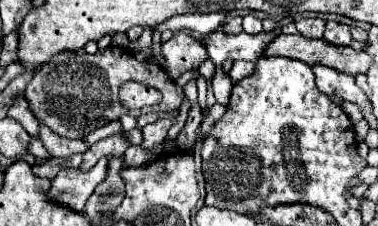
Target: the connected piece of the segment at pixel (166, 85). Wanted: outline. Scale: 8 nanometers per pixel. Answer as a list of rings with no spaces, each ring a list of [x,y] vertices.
[[[119,47],[99,49],[95,55],[87,55],[85,51],[63,51],[63,55],[53,57],[47,67],[41,67],[33,75],[25,89],[25,99],[37,121],[49,127],[53,133],[65,139],[83,139],[91,131],[127,113],[119,101],[119,87],[131,79],[151,85],[163,93],[159,113],[171,113],[179,109],[183,101],[183,89],[177,87],[153,61],[137,61]]]

